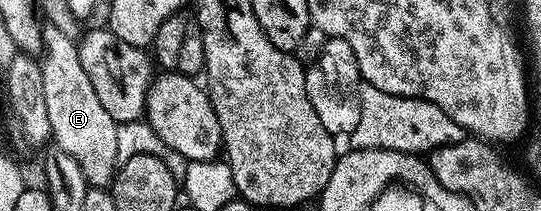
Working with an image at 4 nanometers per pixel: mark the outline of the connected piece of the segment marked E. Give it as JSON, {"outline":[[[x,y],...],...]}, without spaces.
{"outline":[[[49,25],[43,33],[44,59],[46,58],[46,60],[40,69],[53,141],[55,144],[57,143],[59,151],[67,153],[69,159],[77,164],[89,187],[107,187],[115,175],[118,164],[116,152],[117,121],[98,100],[90,78],[87,77],[82,68],[77,43],[52,25]]]}

